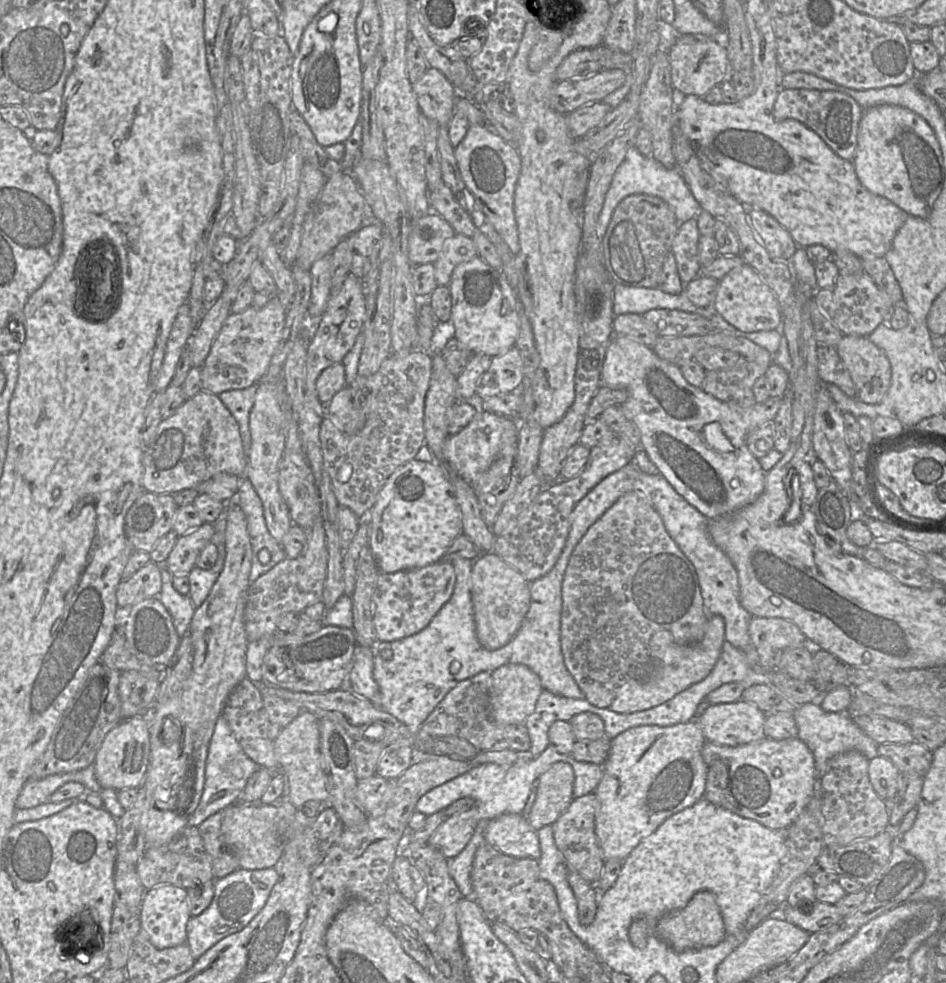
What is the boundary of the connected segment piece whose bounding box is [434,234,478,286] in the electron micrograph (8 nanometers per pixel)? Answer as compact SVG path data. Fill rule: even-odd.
M456 234L447 240L434 263L435 279L438 286L449 286L454 269L461 263L478 256L472 238Z

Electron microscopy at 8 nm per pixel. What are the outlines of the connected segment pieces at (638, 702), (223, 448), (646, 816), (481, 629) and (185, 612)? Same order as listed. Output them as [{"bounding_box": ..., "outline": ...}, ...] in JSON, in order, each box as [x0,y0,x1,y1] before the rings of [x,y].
[{"bounding_box":[609,615,725,713],"outline":[[[716,615],[708,620],[706,632],[701,641],[680,645],[674,642],[671,633],[659,630],[651,638],[654,671],[646,680],[630,680],[623,685],[612,701],[609,709],[616,713],[634,713],[656,707],[691,685],[702,681],[714,668],[725,641],[725,622]]]},{"bounding_box":[142,389,247,495],"outline":[[[201,389],[193,397],[185,400],[172,416],[159,423],[152,441],[143,451],[142,464],[143,490],[155,494],[172,495],[184,489],[196,489],[201,482],[218,473],[244,477],[247,458],[237,421],[217,395]]]},{"bounding_box":[595,720,707,861],"outline":[[[697,720],[668,727],[637,726],[611,740],[603,777],[595,789],[595,834],[605,861],[623,861],[667,818],[703,798],[707,780],[702,758],[705,742]]]},{"bounding_box":[470,551,530,650],"outline":[[[492,551],[473,561],[470,577],[476,637],[482,647],[497,650],[518,632],[530,606],[530,582]]]},{"bounding_box":[158,565,196,638],"outline":[[[159,565],[162,587],[158,599],[170,613],[174,627],[181,638],[190,634],[190,623],[196,608],[189,596],[182,595],[175,590],[172,584],[172,574],[166,569],[165,565]]]}]

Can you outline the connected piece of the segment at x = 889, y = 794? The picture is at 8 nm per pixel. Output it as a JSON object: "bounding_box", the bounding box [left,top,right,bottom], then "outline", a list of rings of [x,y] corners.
{"bounding_box":[868,756,901,800],"outline":[[[878,756],[871,759],[868,775],[873,789],[882,800],[894,798],[901,772],[888,758]]]}

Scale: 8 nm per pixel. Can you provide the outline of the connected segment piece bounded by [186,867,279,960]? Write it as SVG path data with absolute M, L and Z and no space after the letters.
M275 867L248 870L239 868L233 873L214 880L214 896L210 905L198 916L191 917L186 926L187 942L191 955L199 959L223 938L239 932L265 906L279 874Z

